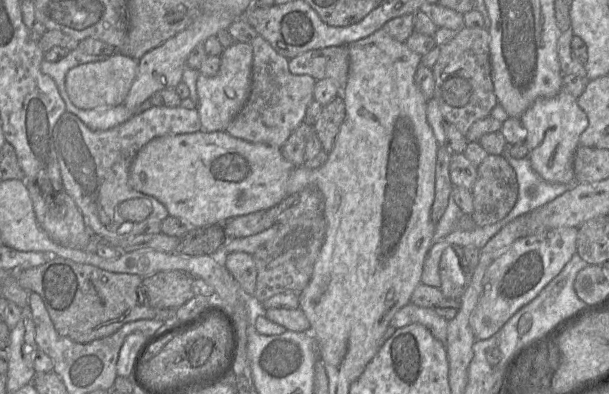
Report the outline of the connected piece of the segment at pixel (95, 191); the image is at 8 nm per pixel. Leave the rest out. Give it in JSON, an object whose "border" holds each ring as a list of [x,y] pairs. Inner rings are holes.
{"border":[[[151,107],[142,113],[135,113],[124,123],[105,131],[89,129],[77,116],[65,112],[56,122],[53,129],[53,140],[59,162],[63,189],[70,195],[81,212],[84,222],[90,232],[100,239],[128,238],[144,233],[145,226],[154,221],[163,221],[169,216],[166,207],[152,196],[138,192],[128,183],[130,166],[142,147],[151,140],[165,135],[189,134],[201,131],[201,122],[196,109]],[[131,199],[143,199],[150,203],[151,213],[140,222],[132,222],[128,231],[121,228],[124,221],[118,214],[118,206]]]}

